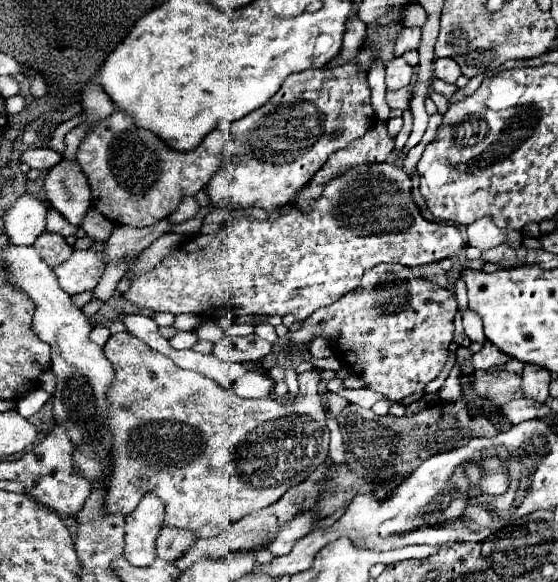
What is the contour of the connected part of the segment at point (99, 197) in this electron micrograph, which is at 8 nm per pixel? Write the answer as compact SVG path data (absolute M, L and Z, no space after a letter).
M115 110L91 126L77 150L77 162L91 186L95 208L115 224L151 226L175 212L185 196L195 196L219 170L225 156L233 152L227 130L211 130L203 142L189 152L169 148L151 130L135 126L133 116Z

